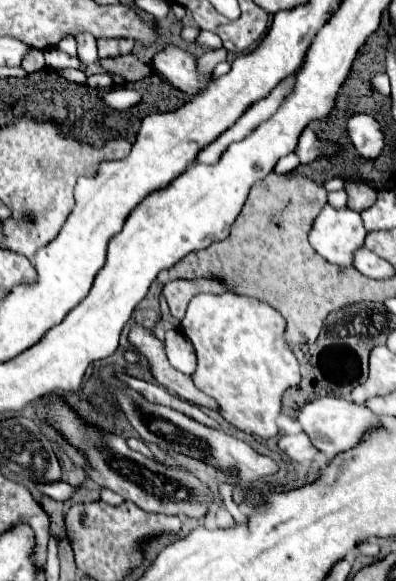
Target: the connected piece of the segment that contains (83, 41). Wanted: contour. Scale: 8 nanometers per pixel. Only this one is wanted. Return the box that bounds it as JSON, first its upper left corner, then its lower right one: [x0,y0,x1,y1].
[77,33,99,65]

